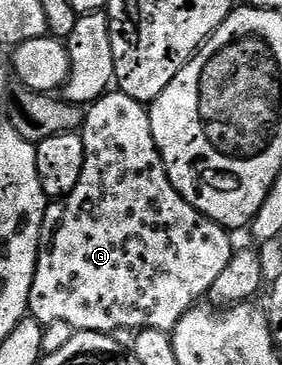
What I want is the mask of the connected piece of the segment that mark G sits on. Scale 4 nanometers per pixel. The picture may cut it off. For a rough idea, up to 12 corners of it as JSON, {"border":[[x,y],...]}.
{"border":[[91,102],[27,304],[170,334],[232,234],[173,187],[144,102]]}

